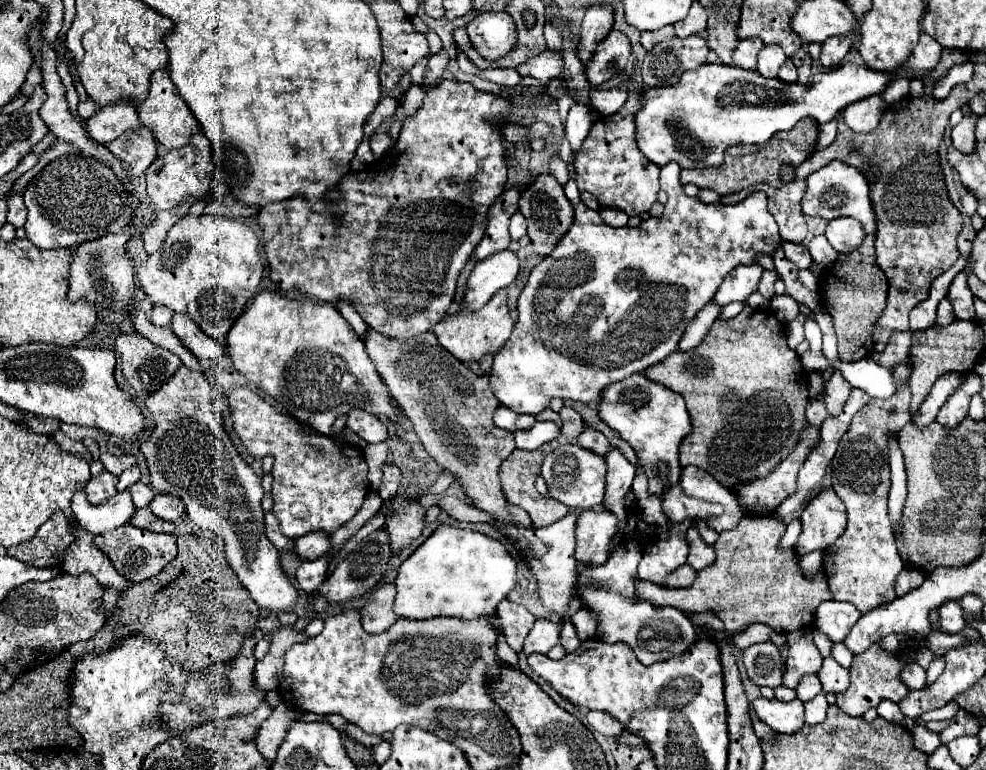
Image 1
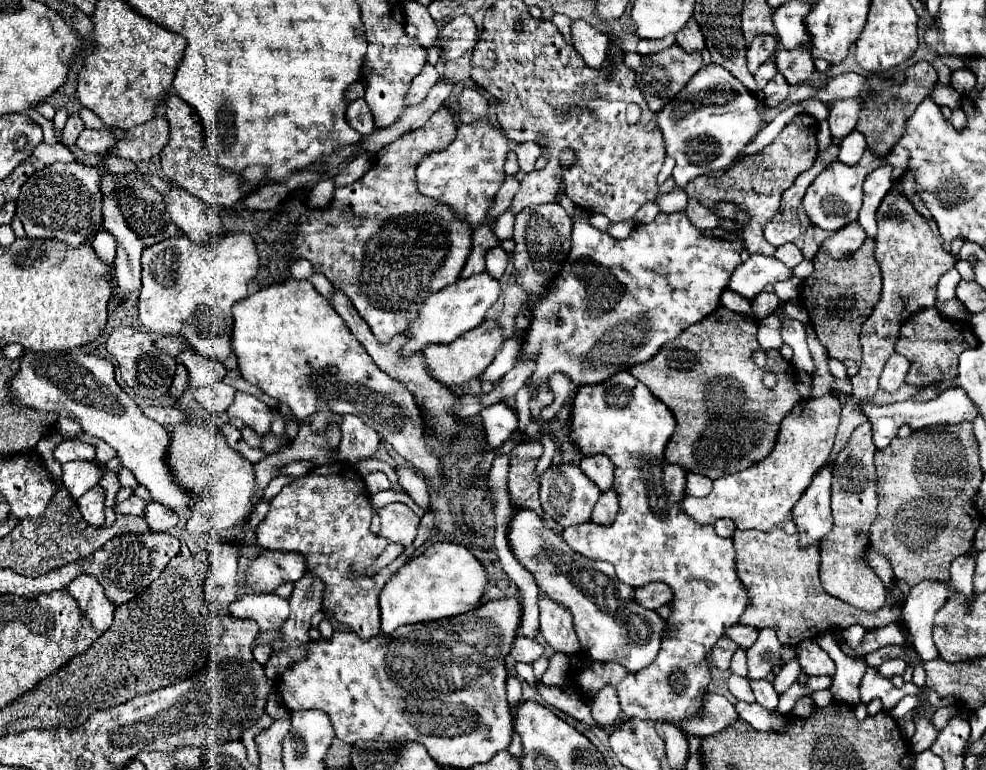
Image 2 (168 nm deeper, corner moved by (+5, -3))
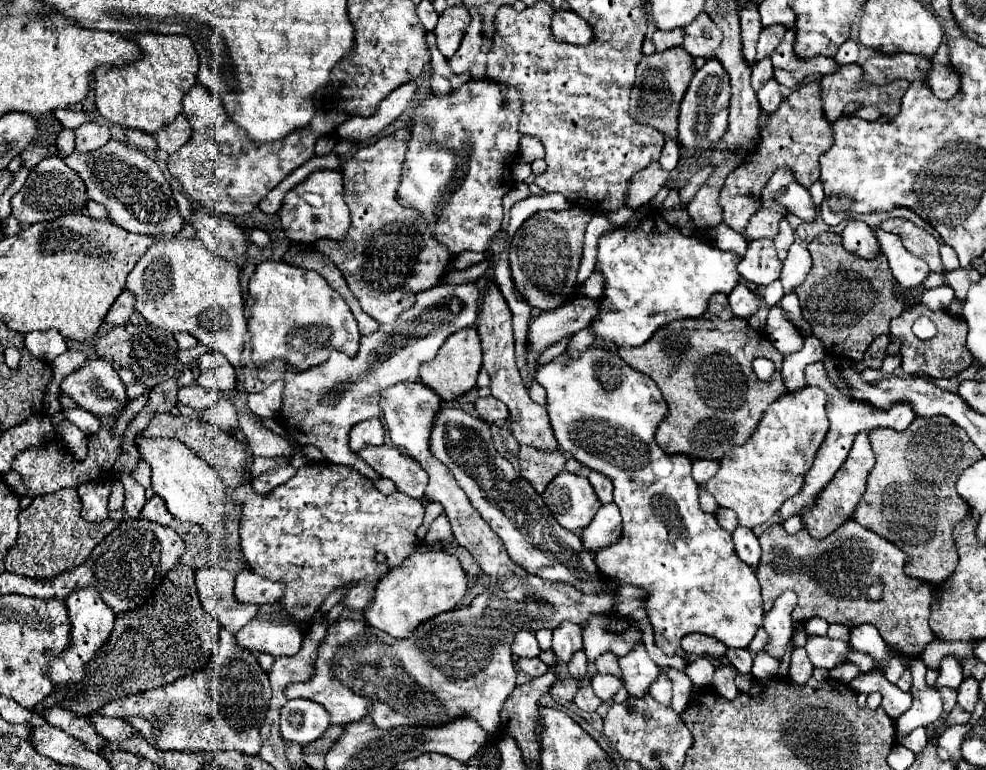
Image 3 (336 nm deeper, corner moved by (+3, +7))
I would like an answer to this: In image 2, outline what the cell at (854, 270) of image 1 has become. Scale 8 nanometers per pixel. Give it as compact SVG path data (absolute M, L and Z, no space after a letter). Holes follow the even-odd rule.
M871 237L849 257L833 259L819 251L813 259L815 271L803 281L801 305L807 309L809 319L825 345L829 357L839 359L847 367L847 375L855 375L861 365L861 345L859 333L865 319L871 315L873 307L881 297L881 271L873 257L875 241Z

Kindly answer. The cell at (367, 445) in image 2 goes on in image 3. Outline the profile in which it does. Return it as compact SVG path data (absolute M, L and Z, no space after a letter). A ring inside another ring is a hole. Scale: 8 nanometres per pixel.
M371 419L371 421L361 421L359 425L355 425L355 429L351 429L351 451L359 451L363 447L369 445L383 445L385 439L385 431L379 419Z

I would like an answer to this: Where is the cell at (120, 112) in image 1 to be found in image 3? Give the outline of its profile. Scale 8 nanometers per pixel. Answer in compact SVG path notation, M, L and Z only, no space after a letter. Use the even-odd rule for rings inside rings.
M85 123L79 129L75 129L75 151L89 153L99 147L103 147L111 139L109 129L105 125L97 123Z

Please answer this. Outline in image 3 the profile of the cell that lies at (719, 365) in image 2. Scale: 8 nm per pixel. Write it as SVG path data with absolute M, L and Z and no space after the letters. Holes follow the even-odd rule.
M705 311L699 319L681 319L671 321L659 327L653 337L639 347L619 347L617 355L633 369L649 375L667 403L667 417L659 423L655 431L655 441L665 453L683 453L691 459L723 459L723 455L737 445L743 445L747 437L755 431L759 417L777 397L785 393L781 381L781 363L783 355L771 345L771 341L757 329L747 325L747 319L731 315L731 317L717 317ZM757 357L767 357L775 363L775 375L771 381L761 381L751 369L751 361Z

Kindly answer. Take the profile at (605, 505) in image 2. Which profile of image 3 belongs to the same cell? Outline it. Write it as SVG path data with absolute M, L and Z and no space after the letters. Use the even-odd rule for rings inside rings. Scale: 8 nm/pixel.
M615 503L605 505L595 515L595 521L583 531L581 541L587 553L597 553L599 549L613 545L621 539L621 513Z

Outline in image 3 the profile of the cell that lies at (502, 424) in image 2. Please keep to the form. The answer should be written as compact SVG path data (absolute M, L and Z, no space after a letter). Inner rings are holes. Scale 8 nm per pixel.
M485 397L485 399L477 399L475 401L475 411L479 413L479 419L487 421L487 423L495 423L499 419L507 419L509 417L509 409L505 403L501 403L495 397Z

